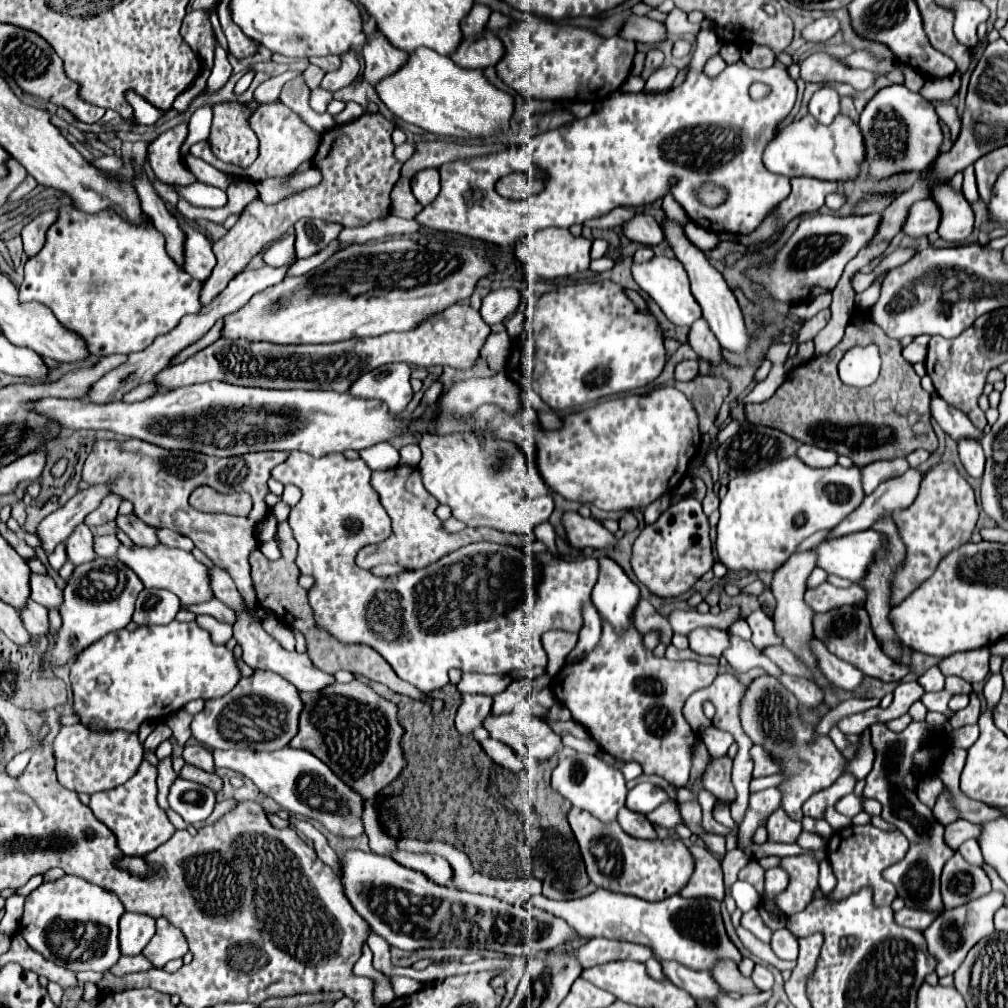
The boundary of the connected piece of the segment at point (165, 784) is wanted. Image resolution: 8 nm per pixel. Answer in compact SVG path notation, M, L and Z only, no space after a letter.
M166 758L166 760L162 760L160 764L158 764L158 804L160 804L160 808L164 808L164 810L168 810L170 806L168 806L168 790L170 790L170 786L172 786L172 782L178 778L178 774L172 770L172 762L170 762L170 758Z

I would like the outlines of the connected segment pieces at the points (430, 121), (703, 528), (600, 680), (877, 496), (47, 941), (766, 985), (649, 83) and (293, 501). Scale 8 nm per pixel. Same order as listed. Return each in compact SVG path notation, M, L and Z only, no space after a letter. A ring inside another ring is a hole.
M416 48L406 64L388 80L374 86L384 106L408 124L420 126L432 134L446 134L456 138L492 136L510 126L512 96L496 90L482 74L482 70L464 70L448 56L440 56L430 48Z
M682 498L668 506L660 518L644 526L632 546L630 564L636 578L660 598L680 598L686 594L714 564L712 542L708 536L708 518L702 512L702 504L694 498Z
M604 620L600 636L588 658L564 666L556 674L552 680L554 696L572 712L576 722L590 730L604 752L626 762L638 762L648 776L656 774L674 786L684 786L692 766L690 752L696 734L684 720L682 706L694 690L712 684L718 666L654 658L652 650L642 648L638 630L628 630L624 638L616 638L616 630Z
M910 468L902 476L896 476L896 478L882 482L870 496L864 498L864 502L850 516L846 516L830 532L828 538L868 530L884 514L892 516L894 510L910 506L918 494L920 482L922 482L922 472L916 468Z
M64 876L58 882L38 886L26 896L20 934L38 954L58 966L68 966L72 972L106 972L121 957L118 925L122 914L124 906L116 894L82 878ZM72 952L76 956L72 956Z
M756 964L756 966L754 966L750 978L752 978L752 982L754 982L760 990L770 990L772 984L774 984L772 972L770 972L766 966L762 966L762 964Z
M674 66L658 68L646 80L646 90L666 90L666 88L670 88L676 80L676 74L678 74L678 68L674 68Z
M288 484L288 486L284 488L282 500L284 500L288 506L296 506L296 504L298 504L298 500L300 500L300 488L296 488L296 486Z

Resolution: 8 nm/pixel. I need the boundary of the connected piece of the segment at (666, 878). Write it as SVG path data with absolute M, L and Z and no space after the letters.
M570 808L568 822L580 846L588 878L598 888L654 902L678 894L692 876L694 860L684 842L678 838L664 838L664 840L632 838L620 828L618 822L604 824L580 808Z

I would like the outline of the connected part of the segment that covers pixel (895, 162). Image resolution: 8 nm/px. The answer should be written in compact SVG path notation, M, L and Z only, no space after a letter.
M892 84L874 94L860 114L860 128L866 140L870 176L884 178L896 172L924 172L940 154L942 130L934 106L902 84Z

